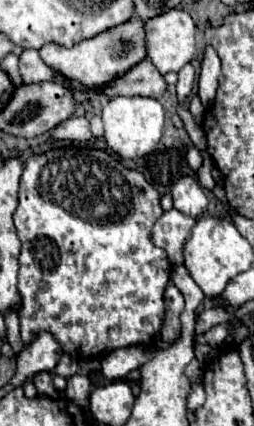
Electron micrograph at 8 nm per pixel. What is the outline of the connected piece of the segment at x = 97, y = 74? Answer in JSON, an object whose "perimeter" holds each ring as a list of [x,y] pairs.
{"perimeter":[[[132,17],[128,23],[122,23],[118,27],[112,27],[92,39],[80,41],[76,47],[66,49],[56,43],[46,43],[40,47],[40,57],[46,65],[50,65],[54,71],[66,75],[72,83],[78,83],[92,91],[94,87],[104,87],[118,75],[124,75],[130,67],[140,63],[146,57],[146,45],[144,45],[144,21],[138,17]]]}

